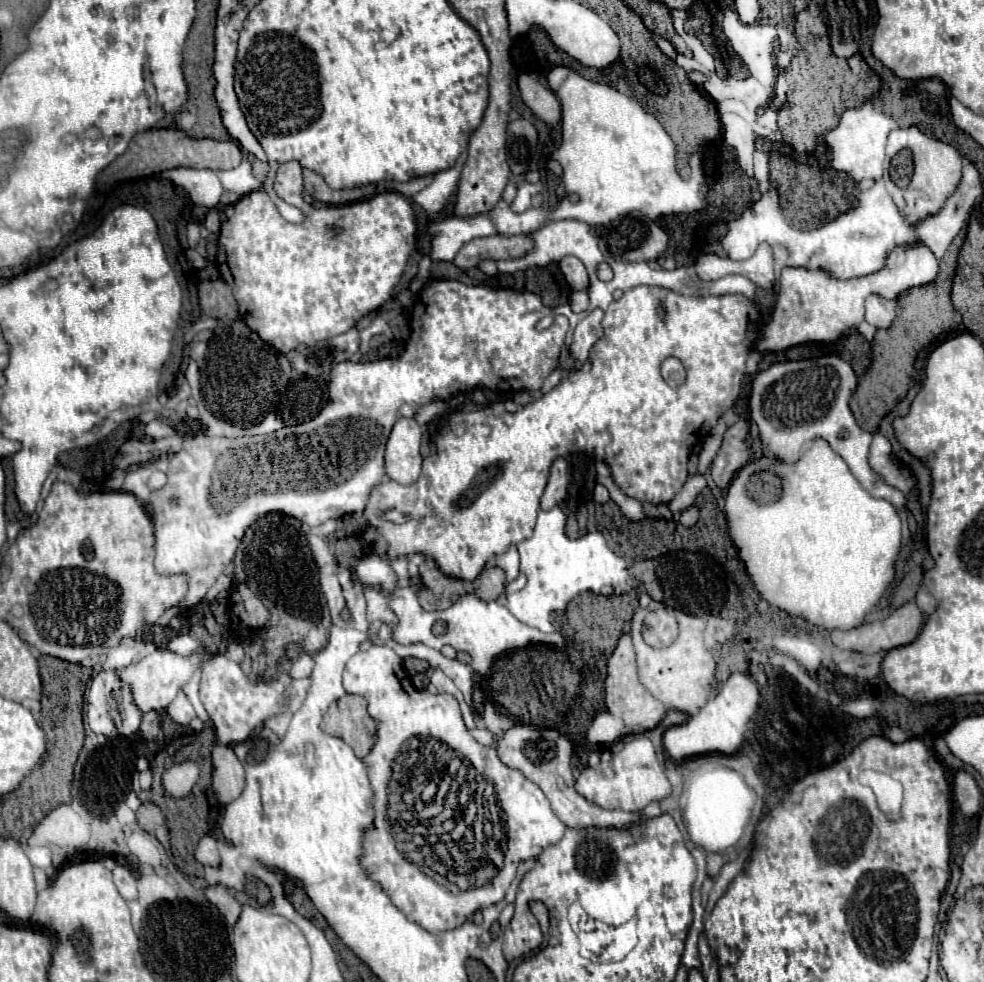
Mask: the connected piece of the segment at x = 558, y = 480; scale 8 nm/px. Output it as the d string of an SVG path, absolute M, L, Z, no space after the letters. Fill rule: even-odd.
M558 457L552 463L550 479L548 479L544 495L540 499L540 509L550 509L554 505L560 505L562 499L566 497L566 491L568 491L568 463L566 463L566 459Z

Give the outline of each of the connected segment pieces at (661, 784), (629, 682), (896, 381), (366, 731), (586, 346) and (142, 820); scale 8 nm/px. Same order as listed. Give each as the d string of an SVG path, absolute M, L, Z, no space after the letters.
M636 735L628 737L622 751L610 761L602 761L596 767L586 767L576 779L576 791L602 809L642 811L648 803L666 799L672 793L672 785L656 757L652 741L644 735Z
M622 635L610 661L608 661L608 675L606 675L606 693L604 693L604 701L606 701L606 707L612 715L620 717L624 721L626 727L630 727L634 733L644 733L644 731L650 731L654 729L666 715L666 707L654 699L646 689L644 685L640 683L638 679L638 673L636 673L636 657L634 657L634 645L632 645L632 639L630 635Z
M962 231L952 245L948 247L946 255L940 261L940 271L938 271L938 279L934 283L922 285L922 287L912 287L910 291L904 293L904 297L898 297L898 311L896 311L896 319L888 329L878 329L872 341L872 365L870 369L864 373L864 377L858 381L858 387L850 399L850 409L854 413L854 417L858 419L858 425L870 433L876 433L882 417L886 413L890 413L896 403L900 399L906 397L910 385L914 385L916 379L916 369L914 369L914 361L916 355L920 353L920 349L924 349L928 343L932 343L940 333L958 327L962 323L960 313L954 309L952 299L950 299L950 291L952 291L952 279L956 273L956 265L958 265L958 253L960 247L964 243L964 235L966 231Z
M344 695L324 715L322 729L346 741L354 753L364 759L376 743L378 721L368 715L366 701L360 695Z
M594 309L574 329L572 345L570 345L570 355L576 361L586 363L586 359L590 359L590 351L592 351L594 343L602 337L602 319L604 319L604 311Z
M154 803L140 805L136 817L138 817L138 825L140 825L146 833L154 835L154 837L156 837L156 839L166 847L166 849L170 849L170 839L168 839L166 819L164 819L162 811L160 811Z

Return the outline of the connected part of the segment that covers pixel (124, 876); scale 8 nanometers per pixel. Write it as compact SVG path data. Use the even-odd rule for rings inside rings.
M118 865L118 867L112 871L112 877L114 877L114 885L118 887L120 895L122 895L126 901L136 899L136 895L138 895L138 891L136 891L136 879L132 877L132 873L130 873L126 867Z

